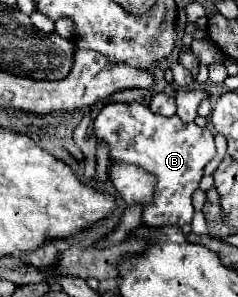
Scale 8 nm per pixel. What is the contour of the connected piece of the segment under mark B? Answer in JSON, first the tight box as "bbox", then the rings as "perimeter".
{"bbox":[95,102,215,226],"perimeter":[[[107,102],[97,118],[95,118],[95,136],[97,140],[105,142],[109,146],[111,158],[117,160],[125,160],[131,164],[137,164],[141,168],[145,168],[147,172],[151,172],[153,176],[157,176],[157,188],[155,188],[155,198],[151,204],[143,206],[143,222],[149,226],[185,226],[191,222],[193,218],[193,204],[191,204],[191,194],[199,188],[199,180],[203,176],[203,168],[205,164],[215,156],[215,142],[213,142],[213,132],[205,126],[199,128],[195,122],[185,124],[179,116],[167,118],[161,114],[151,112],[147,106],[139,104],[139,102]]]}

